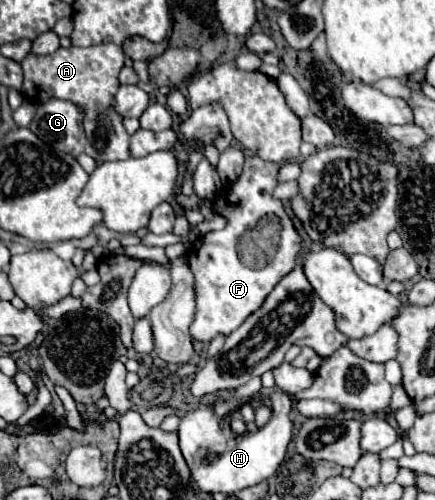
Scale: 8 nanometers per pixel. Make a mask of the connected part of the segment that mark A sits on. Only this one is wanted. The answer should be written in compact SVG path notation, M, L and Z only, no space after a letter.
M101 43L101 45L93 45L93 47L87 47L87 49L81 49L81 47L69 47L69 49L57 49L55 53L51 55L45 55L45 57L39 57L39 55L33 55L29 53L23 61L21 61L21 67L23 67L23 73L25 73L25 81L23 81L23 95L31 101L37 99L49 99L51 95L53 97L61 97L61 99L69 99L69 93L77 93L75 97L75 103L81 105L81 109L85 109L85 135L87 135L87 143L85 143L85 153L89 157L95 159L97 165L101 163L107 163L107 161L119 161L119 159L129 159L131 153L129 153L129 135L125 133L125 127L121 123L121 117L115 113L113 109L113 93L117 91L119 87L119 81L117 81L117 73L121 71L123 67L123 49L119 45L113 45L113 43Z

